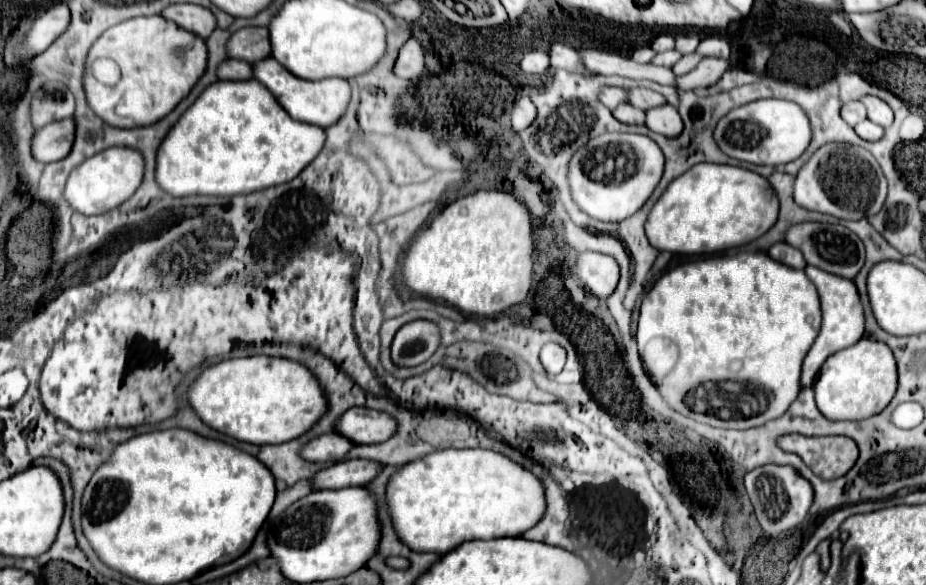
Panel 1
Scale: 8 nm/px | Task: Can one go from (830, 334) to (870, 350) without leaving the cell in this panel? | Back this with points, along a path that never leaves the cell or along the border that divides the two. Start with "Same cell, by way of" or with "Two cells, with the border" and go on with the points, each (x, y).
Two cells, with the border (812, 388), (827, 357), (834, 355), (837, 351), (841, 351), (841, 349), (851, 347), (851, 345), (857, 343), (864, 336)

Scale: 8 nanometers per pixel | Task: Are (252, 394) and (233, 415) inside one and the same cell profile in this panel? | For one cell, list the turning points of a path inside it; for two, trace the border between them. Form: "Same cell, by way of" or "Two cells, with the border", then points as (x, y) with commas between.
Same cell, by way of (243, 404)

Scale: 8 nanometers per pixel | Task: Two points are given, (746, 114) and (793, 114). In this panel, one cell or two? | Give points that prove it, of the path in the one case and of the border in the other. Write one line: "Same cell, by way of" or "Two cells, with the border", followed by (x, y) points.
Same cell, by way of (770, 118)

